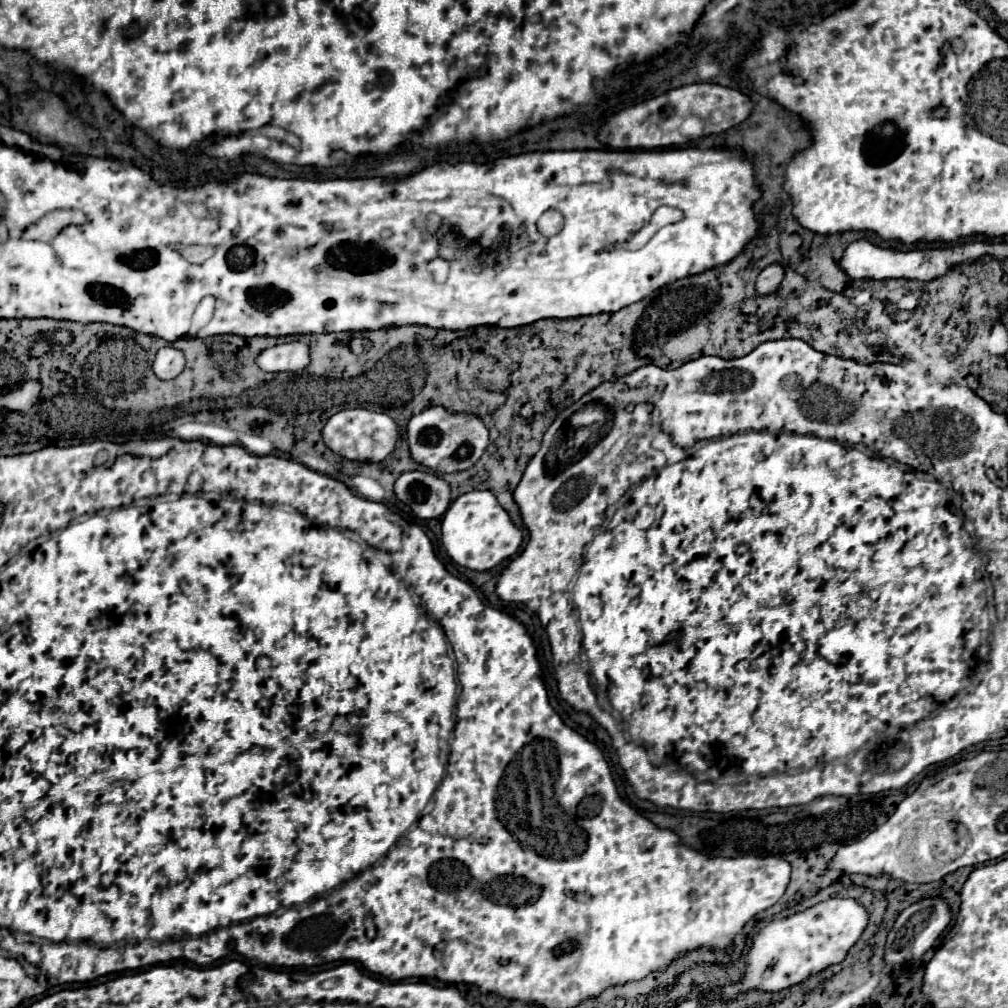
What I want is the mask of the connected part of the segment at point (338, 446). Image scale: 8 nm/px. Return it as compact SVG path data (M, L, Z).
M353 408L353 410L341 410L335 416L331 416L323 428L323 438L325 444L343 458L359 460L359 462L379 462L389 452L393 452L397 442L397 426L383 412Z

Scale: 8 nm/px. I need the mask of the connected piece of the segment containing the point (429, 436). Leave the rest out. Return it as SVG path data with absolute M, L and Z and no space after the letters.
M429 406L411 416L407 424L407 442L411 458L435 472L461 472L471 468L489 444L489 430L483 420L471 412L449 412L445 406Z

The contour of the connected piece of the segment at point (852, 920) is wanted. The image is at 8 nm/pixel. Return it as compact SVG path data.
M829 898L797 914L775 918L753 934L743 978L733 984L717 986L717 990L725 996L725 1000L735 1000L749 990L785 992L791 986L823 972L825 968L841 964L847 958L851 946L865 932L869 918L871 912L853 898Z

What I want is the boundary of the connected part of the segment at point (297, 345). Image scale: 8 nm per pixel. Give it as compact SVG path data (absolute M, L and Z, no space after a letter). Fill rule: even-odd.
M301 340L281 342L257 354L257 366L265 372L299 372L311 362L309 346Z

